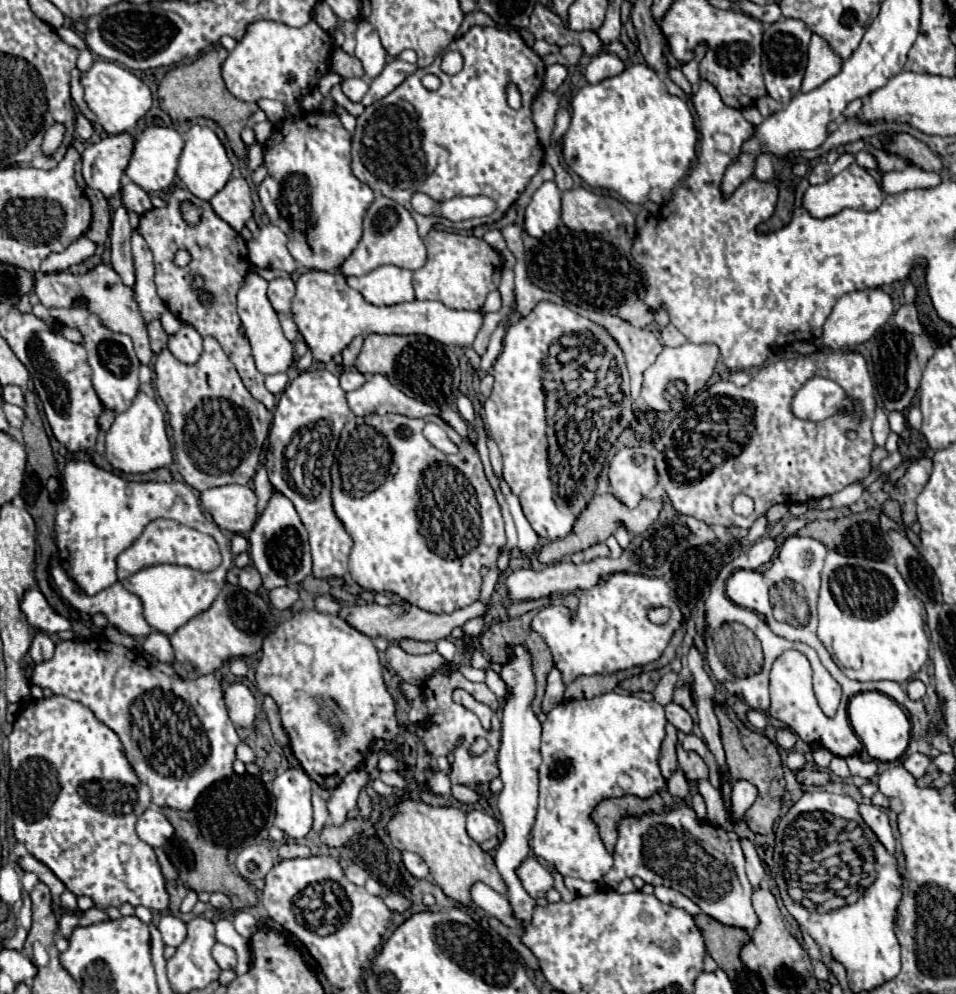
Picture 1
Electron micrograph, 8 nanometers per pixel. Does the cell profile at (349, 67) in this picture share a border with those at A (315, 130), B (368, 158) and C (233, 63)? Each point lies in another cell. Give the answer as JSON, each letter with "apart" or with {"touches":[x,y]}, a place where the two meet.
{"A":"apart","B":"apart","C":{"touches":[330,57]}}

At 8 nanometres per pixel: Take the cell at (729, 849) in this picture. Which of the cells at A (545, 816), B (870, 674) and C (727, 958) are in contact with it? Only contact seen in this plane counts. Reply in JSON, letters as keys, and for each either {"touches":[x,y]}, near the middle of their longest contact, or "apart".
{"A":{"touches":[608,869]},"B":"apart","C":{"touches":[725,924]}}

